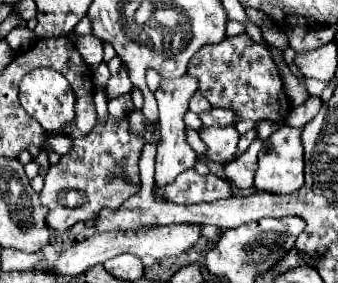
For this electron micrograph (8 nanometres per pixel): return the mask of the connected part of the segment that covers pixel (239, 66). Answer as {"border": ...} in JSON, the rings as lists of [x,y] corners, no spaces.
{"border":[[[246,33],[226,37],[216,45],[206,45],[188,63],[188,73],[198,79],[198,89],[212,107],[226,107],[236,113],[236,121],[284,121],[292,111],[292,101],[284,93],[284,83],[268,47],[252,41]]]}

